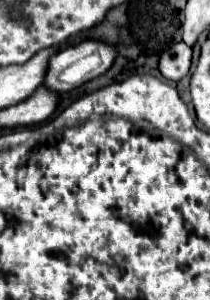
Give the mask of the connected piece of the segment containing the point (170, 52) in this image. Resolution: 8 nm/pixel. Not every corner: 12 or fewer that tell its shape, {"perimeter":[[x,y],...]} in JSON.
{"perimeter":[[174,44],[160,56],[166,80],[182,80],[192,64],[192,48]]}

